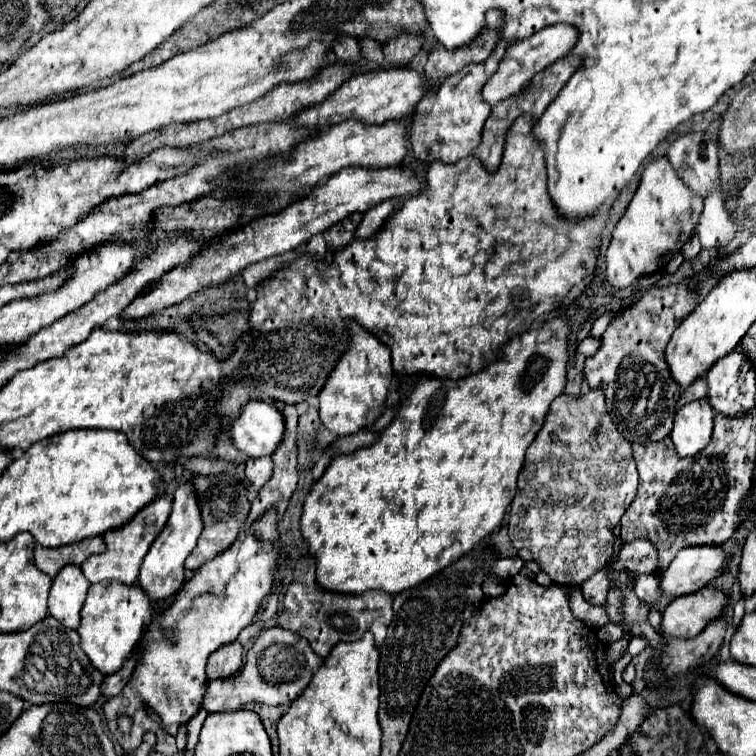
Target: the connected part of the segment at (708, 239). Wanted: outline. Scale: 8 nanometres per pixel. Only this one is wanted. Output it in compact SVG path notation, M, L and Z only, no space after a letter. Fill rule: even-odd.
M713 190L709 198L705 198L705 208L697 224L697 236L703 248L725 246L737 236L737 226L731 214L725 210L719 190Z

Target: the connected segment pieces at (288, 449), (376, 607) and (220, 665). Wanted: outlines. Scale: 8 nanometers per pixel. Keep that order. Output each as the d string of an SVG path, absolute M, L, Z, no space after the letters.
M275 404L281 412L285 412L287 430L285 440L281 442L281 448L273 454L273 476L271 480L257 492L255 500L251 502L251 512L247 522L257 520L267 508L275 508L279 512L279 518L283 516L289 498L297 486L297 412L295 408L285 408L285 404Z
M303 556L293 574L293 582L289 584L285 598L283 598L283 610L279 614L279 624L285 630L297 632L305 636L311 644L311 648L321 656L327 658L331 648L339 642L353 642L361 640L365 632L371 632L375 636L375 646L381 646L387 636L387 626L393 616L391 610L393 596L387 592L365 592L365 594L329 594L327 590L321 590L315 584L315 560L309 556Z
M229 642L215 650L207 660L207 678L227 678L235 674L243 664L243 646L239 642Z

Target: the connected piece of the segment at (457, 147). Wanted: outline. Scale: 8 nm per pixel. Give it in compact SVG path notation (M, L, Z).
M497 44L483 64L465 66L461 72L449 76L449 80L443 80L437 90L429 92L417 104L409 126L415 158L423 162L441 160L445 164L455 164L461 158L467 158L477 148L477 144L481 142L481 128L491 112L491 106L481 100L479 92L483 84L491 78L491 74L497 70L507 46L509 44Z

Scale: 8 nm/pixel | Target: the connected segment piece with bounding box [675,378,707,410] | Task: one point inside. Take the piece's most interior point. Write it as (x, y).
(697, 391)

